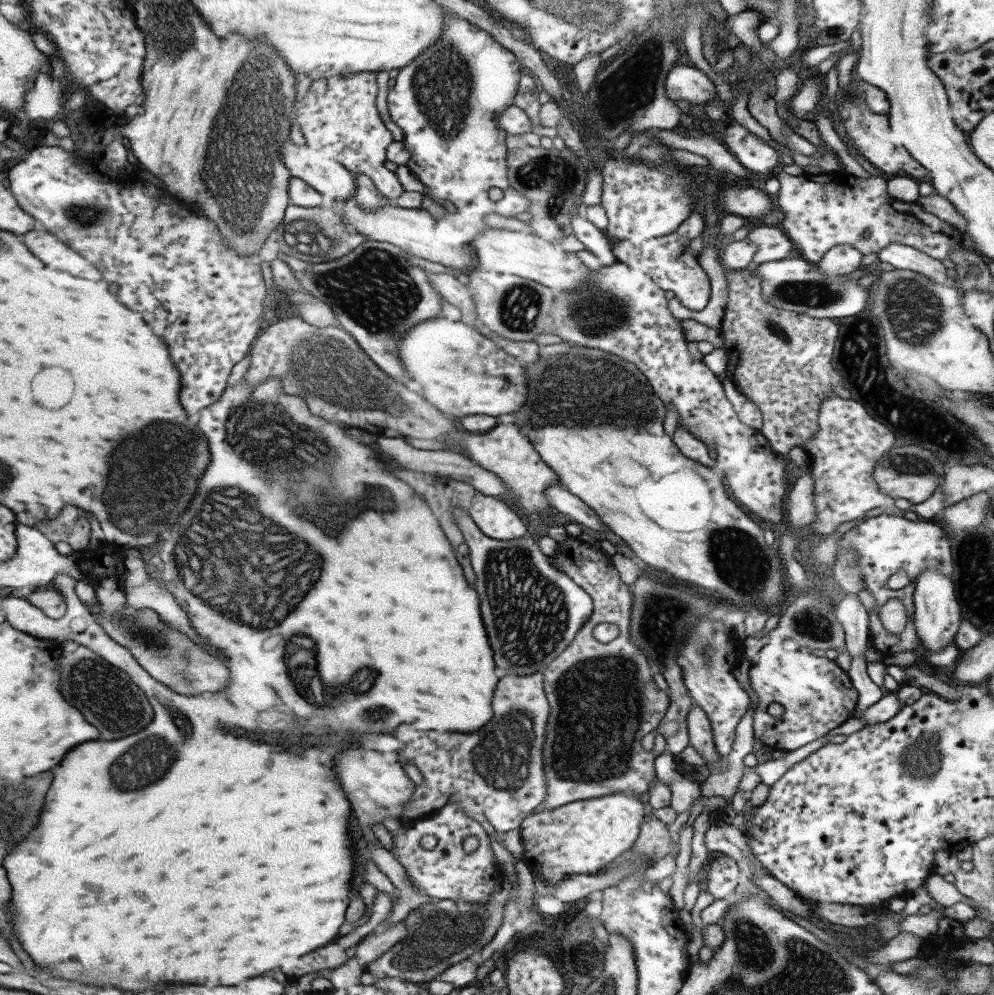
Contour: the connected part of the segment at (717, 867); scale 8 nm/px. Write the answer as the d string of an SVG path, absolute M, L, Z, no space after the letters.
M725 854L710 862L706 891L715 899L729 898L741 879L739 865L732 857Z

